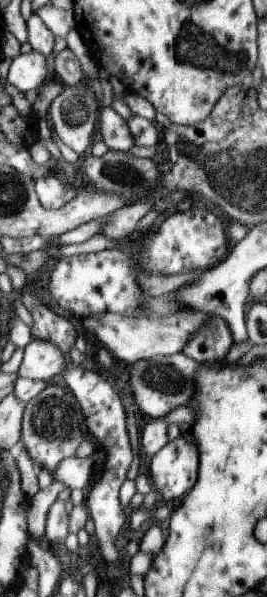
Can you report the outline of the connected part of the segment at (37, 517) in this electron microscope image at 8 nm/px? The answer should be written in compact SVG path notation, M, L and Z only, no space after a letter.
M53 481L47 488L39 490L37 495L29 499L28 510L26 511L26 522L31 538L45 540L45 526L48 509L52 502L58 499L58 494L65 487L61 482Z

